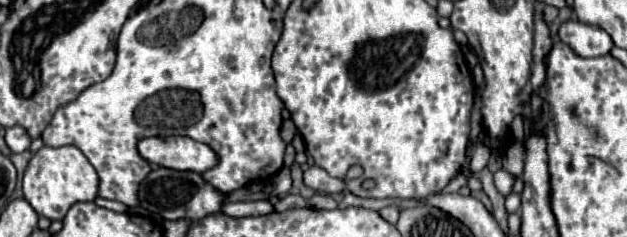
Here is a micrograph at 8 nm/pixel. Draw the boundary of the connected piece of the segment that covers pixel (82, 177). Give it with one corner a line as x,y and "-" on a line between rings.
45,145
27,163
25,177
23,177
23,197
37,211
37,215
43,215
55,221
55,219
63,219
73,203
95,201
97,185
99,185
99,177
93,165
77,147
71,147
71,145
47,147

